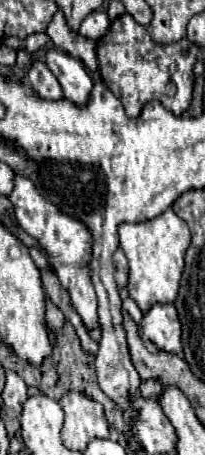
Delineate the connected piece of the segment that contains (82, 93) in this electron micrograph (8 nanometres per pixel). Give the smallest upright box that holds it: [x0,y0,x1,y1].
[47,50,93,106]

